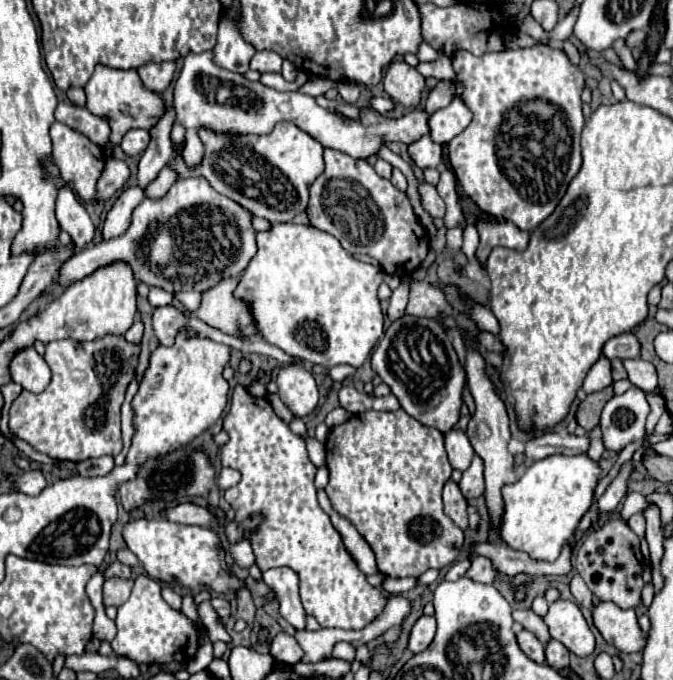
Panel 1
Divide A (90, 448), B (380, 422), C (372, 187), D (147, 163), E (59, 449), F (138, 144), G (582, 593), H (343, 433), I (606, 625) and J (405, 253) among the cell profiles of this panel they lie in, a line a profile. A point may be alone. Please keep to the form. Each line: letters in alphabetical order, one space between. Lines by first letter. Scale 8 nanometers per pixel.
A E
B H
C J
D
F
G
I

